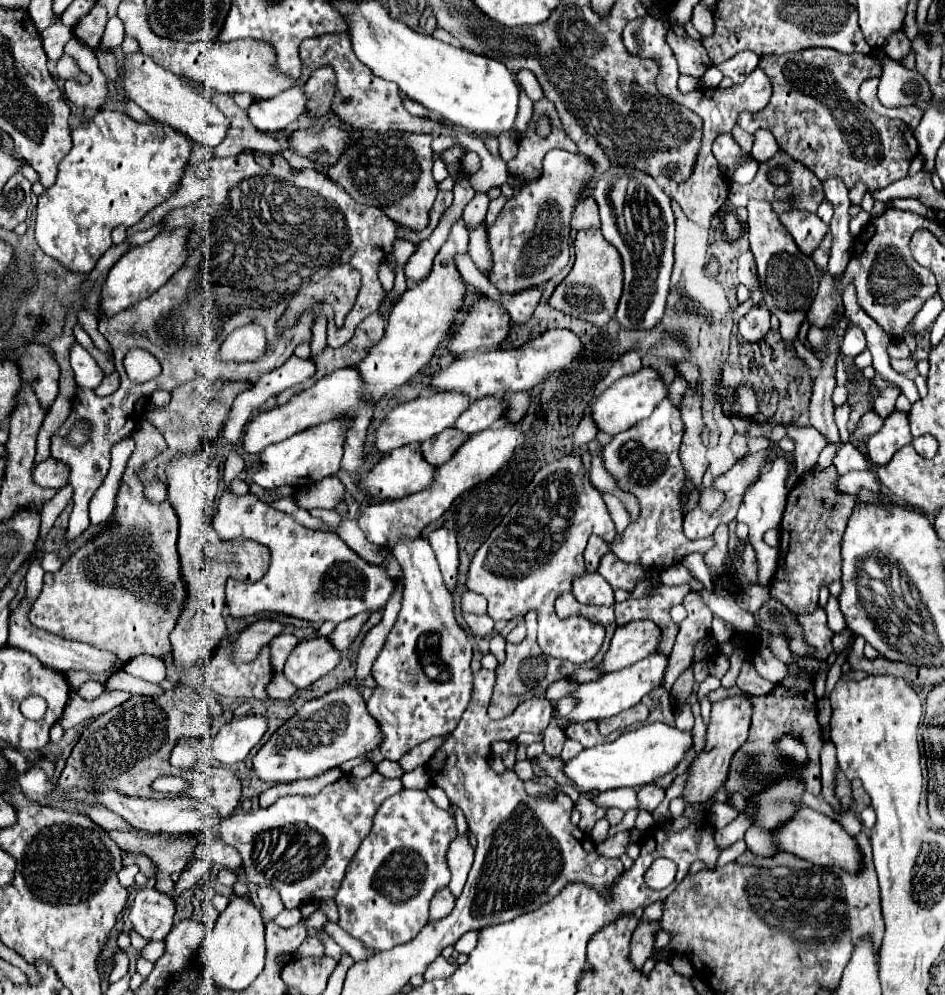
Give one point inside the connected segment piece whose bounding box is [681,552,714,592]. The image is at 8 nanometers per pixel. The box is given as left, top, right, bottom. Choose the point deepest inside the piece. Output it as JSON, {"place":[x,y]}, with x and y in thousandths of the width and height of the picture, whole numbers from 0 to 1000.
{"place":[735,566]}

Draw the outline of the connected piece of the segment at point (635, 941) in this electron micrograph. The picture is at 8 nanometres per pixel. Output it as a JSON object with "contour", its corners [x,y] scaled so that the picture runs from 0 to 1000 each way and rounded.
{"contour":[[[679,926],[667,946],[667,958],[665,958],[665,966],[673,972],[679,974],[679,970],[684,968],[684,964],[690,960],[692,954],[692,938],[698,934],[694,932],[696,926]]]}

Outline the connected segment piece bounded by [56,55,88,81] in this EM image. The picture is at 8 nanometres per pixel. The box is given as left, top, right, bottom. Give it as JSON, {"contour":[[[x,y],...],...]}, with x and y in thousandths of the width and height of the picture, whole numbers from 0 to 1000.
{"contour":[[[66,55],[59,63],[59,73],[66,77],[66,79],[72,79],[72,77],[80,77],[83,81],[93,81],[91,75],[87,75],[80,67],[80,63],[76,63],[76,59],[72,59],[72,55]]]}

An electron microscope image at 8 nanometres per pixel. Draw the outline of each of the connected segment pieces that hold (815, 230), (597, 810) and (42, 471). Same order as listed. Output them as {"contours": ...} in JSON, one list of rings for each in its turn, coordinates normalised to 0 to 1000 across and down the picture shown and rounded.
{"contours":[[[[847,210],[834,212],[834,216],[828,216],[825,222],[832,228],[832,232],[840,238],[847,252],[851,252],[853,256],[859,256],[859,252],[866,250],[866,246],[878,230],[863,214]]],[[[614,799],[610,811],[612,811],[612,815],[616,817],[614,833],[616,833],[618,837],[624,837],[626,831],[629,831],[629,827],[631,827],[633,823],[637,823],[637,821],[639,821],[639,815],[641,815],[641,813],[637,813],[637,811],[629,809],[629,807],[626,807],[622,801],[618,801],[618,799]]],[[[51,459],[40,465],[34,473],[34,481],[38,487],[70,487],[72,485],[72,469],[68,465]]]]}

